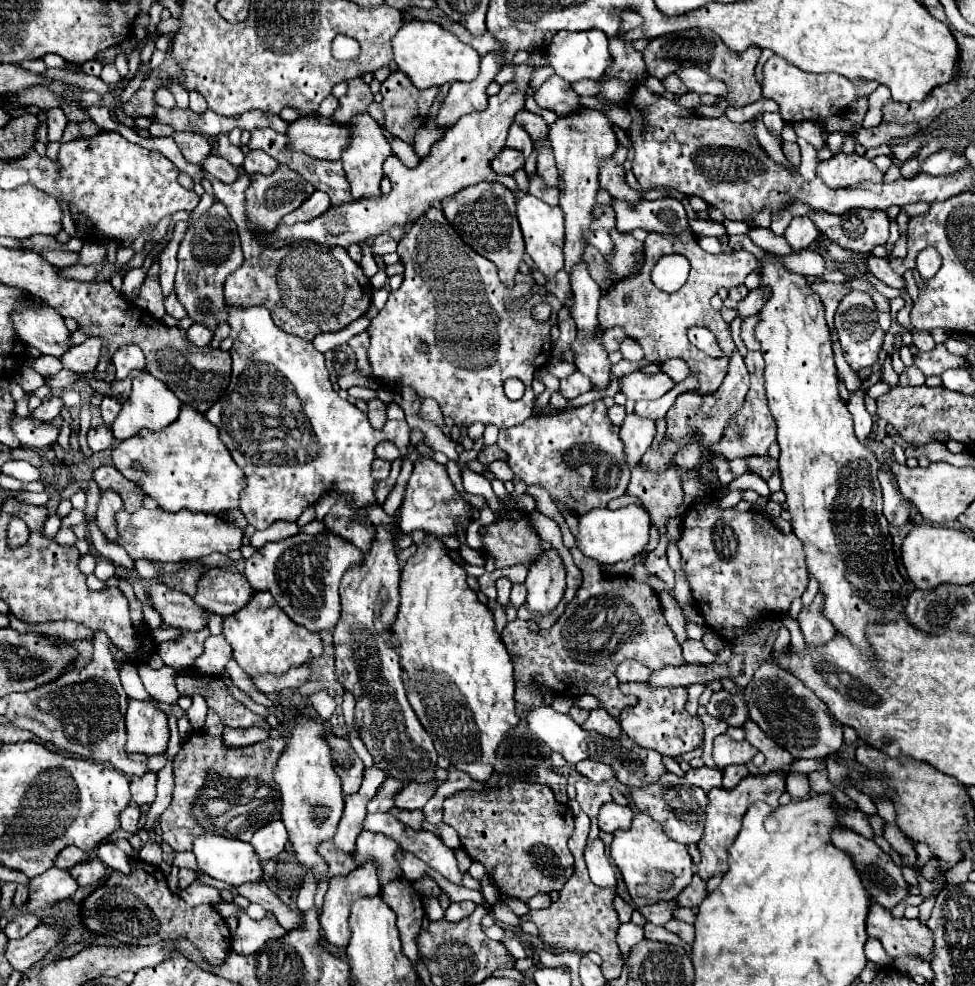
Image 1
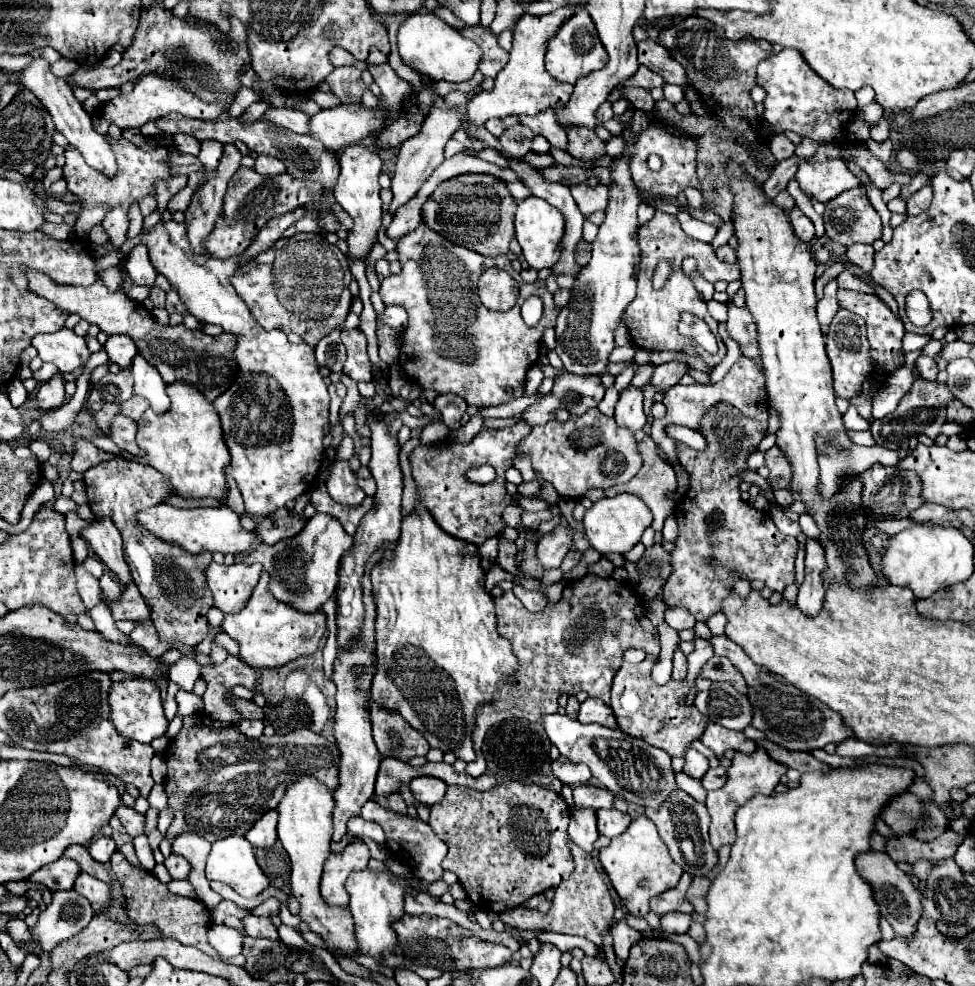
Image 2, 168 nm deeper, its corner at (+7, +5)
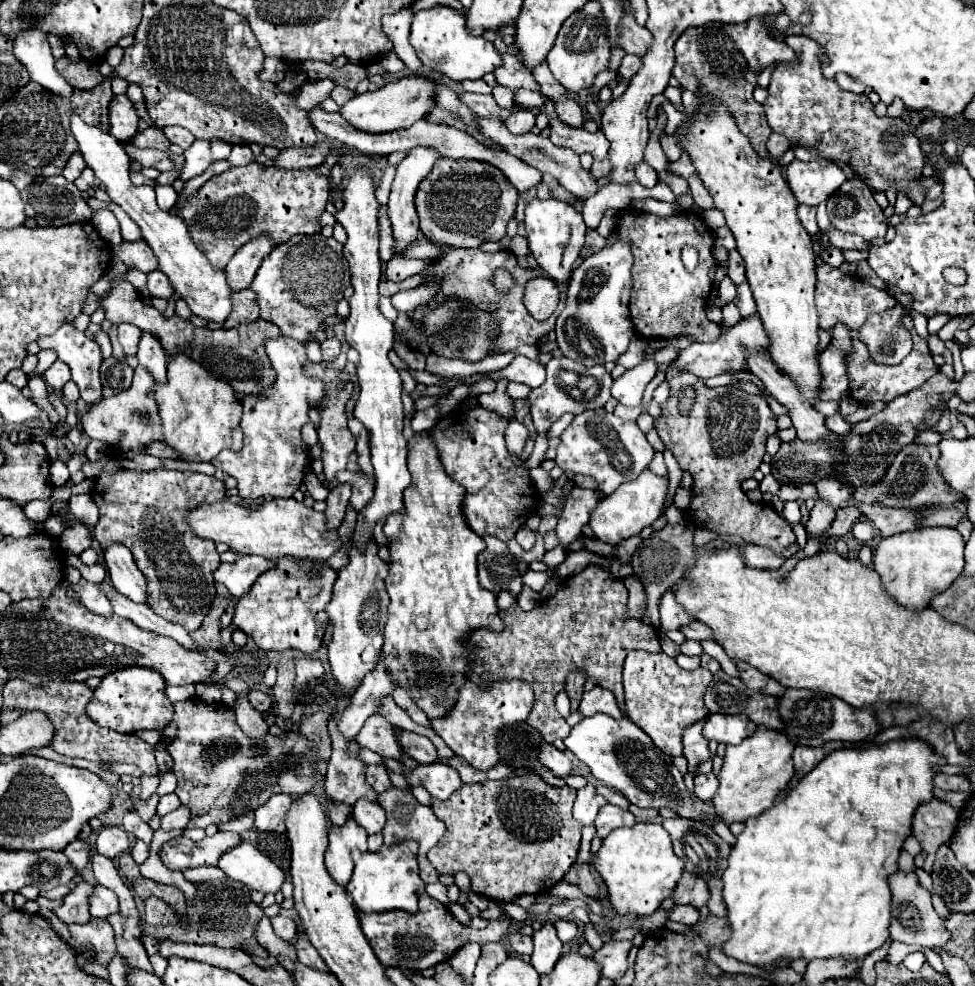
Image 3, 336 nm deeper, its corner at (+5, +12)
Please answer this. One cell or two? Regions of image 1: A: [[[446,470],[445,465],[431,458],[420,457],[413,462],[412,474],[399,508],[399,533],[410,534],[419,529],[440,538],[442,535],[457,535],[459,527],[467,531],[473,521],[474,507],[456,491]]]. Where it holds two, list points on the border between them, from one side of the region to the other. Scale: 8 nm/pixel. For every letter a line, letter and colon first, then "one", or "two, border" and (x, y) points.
A: one

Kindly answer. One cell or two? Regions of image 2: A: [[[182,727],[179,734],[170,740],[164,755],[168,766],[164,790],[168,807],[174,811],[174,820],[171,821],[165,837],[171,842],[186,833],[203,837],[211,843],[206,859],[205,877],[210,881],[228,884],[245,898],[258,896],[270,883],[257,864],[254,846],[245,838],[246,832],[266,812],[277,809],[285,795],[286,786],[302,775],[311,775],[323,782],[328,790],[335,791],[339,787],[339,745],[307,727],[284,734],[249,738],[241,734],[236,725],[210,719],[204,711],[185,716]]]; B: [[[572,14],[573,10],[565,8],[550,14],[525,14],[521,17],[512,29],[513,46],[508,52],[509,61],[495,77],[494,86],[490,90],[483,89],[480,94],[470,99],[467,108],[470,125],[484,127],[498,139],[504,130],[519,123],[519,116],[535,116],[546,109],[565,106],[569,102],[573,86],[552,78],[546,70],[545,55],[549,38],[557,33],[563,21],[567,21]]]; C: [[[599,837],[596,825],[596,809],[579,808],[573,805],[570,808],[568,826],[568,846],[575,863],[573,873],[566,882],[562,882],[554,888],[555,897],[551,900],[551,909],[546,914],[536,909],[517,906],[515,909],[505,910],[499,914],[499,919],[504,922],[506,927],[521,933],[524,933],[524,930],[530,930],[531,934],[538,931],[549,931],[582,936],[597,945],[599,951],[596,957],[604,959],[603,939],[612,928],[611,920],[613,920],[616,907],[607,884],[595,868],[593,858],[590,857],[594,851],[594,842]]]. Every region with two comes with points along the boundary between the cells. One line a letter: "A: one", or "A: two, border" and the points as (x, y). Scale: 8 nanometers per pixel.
A: two, border (244, 837), (242, 835), (229, 835), (215, 839), (211, 843)
B: two, border (518, 117), (510, 114), (504, 117), (491, 117), (484, 124), (484, 127)
C: two, border (568, 839), (571, 839), (590, 855)

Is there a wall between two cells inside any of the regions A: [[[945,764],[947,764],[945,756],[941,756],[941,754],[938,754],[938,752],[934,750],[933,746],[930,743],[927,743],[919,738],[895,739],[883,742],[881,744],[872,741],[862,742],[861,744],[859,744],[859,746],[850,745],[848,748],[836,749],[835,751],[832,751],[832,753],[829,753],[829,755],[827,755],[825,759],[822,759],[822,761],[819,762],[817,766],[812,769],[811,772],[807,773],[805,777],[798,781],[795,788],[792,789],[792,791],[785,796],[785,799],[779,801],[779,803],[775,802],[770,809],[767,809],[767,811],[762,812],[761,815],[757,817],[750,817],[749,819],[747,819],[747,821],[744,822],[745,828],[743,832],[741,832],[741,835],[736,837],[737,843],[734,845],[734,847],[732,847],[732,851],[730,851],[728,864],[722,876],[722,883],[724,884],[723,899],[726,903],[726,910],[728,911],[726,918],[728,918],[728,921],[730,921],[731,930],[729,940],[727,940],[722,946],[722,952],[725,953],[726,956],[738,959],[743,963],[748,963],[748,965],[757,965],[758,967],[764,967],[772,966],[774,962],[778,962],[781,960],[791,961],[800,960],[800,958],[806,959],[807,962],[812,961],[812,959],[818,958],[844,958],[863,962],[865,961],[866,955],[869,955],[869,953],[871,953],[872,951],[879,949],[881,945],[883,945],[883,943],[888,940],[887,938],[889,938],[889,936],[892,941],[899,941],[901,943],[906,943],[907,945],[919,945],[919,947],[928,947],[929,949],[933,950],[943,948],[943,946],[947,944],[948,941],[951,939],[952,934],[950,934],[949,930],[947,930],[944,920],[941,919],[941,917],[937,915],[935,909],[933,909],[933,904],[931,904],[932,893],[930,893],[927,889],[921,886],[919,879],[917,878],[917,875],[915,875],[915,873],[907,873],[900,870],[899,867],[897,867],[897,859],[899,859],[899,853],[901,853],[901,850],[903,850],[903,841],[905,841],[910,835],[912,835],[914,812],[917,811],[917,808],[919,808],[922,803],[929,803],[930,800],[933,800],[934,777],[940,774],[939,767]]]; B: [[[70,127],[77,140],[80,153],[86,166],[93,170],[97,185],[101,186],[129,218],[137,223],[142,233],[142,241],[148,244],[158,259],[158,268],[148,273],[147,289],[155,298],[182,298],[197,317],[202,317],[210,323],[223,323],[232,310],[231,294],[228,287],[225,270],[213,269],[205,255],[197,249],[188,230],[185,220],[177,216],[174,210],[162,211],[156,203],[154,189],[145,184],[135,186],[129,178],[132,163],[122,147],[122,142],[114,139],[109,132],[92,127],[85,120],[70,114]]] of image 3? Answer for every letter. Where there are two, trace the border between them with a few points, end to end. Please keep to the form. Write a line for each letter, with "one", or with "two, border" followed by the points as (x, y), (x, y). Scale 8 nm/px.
A: two, border (899, 869), (887, 879), (891, 894), (891, 916), (888, 927), (890, 935)
B: two, border (157, 268), (168, 279), (175, 296)

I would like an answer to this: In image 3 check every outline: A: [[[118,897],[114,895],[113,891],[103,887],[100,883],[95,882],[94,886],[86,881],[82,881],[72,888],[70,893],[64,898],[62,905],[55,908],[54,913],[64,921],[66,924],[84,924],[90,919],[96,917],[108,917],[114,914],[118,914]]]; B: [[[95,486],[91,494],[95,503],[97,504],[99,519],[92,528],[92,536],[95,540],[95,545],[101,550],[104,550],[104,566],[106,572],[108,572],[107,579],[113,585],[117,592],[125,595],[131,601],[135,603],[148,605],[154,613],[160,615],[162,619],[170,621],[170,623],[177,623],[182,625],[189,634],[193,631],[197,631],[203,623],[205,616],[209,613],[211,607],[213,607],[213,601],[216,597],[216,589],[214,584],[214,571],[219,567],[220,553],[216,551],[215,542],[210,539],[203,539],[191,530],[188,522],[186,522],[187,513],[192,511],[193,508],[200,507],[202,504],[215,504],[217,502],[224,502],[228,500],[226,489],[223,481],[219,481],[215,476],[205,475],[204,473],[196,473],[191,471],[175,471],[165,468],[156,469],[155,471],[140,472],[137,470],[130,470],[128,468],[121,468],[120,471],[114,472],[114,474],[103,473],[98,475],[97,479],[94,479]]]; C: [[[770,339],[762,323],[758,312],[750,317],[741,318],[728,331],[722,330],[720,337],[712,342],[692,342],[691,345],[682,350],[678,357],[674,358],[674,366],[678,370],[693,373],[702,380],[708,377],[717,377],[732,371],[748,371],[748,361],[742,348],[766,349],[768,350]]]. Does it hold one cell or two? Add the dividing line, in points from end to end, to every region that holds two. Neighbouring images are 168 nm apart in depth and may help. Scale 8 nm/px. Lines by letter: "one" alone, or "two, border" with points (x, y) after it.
A: two, border (94, 886), (88, 898), (89, 914), (92, 917)
B: two, border (104, 550), (113, 543), (118, 542), (130, 552), (136, 566), (146, 579), (148, 604)
C: one

